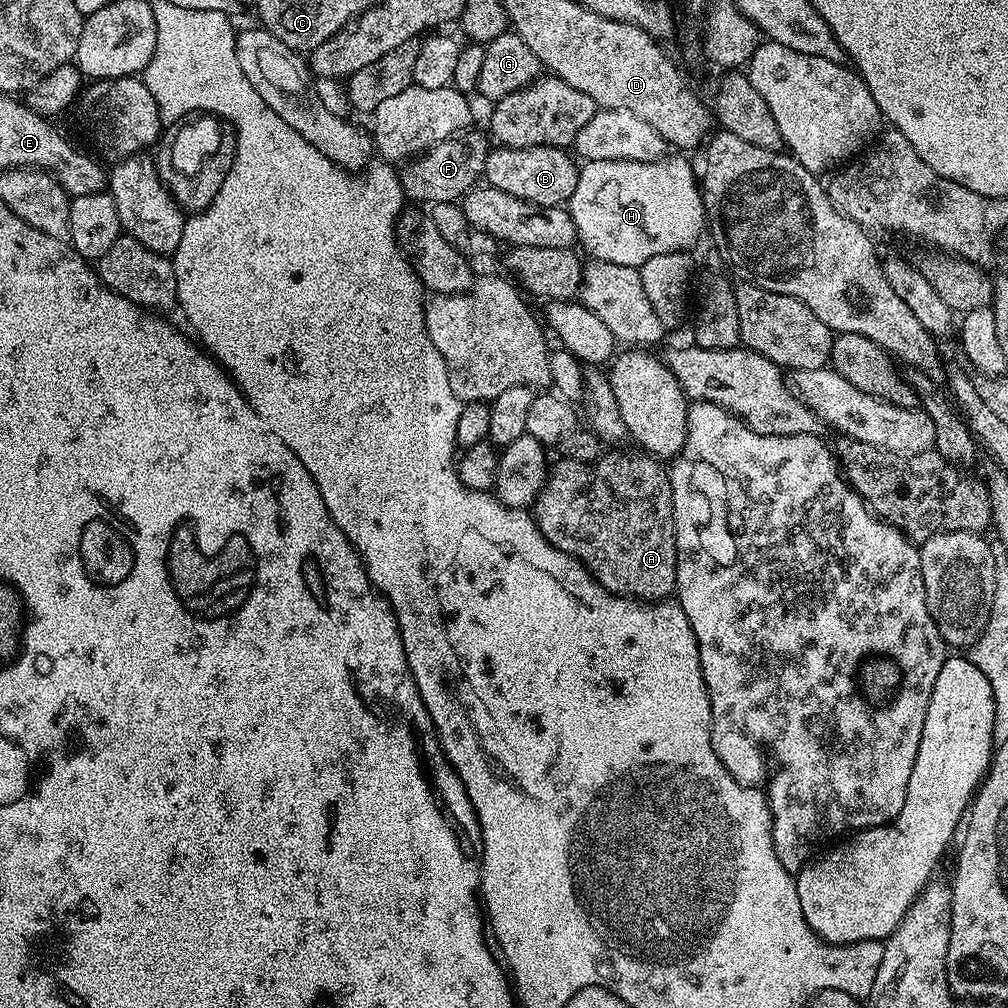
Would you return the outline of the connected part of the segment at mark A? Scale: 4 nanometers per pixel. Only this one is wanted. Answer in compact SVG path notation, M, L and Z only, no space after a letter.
M624 450L601 455L595 464L557 459L557 464L551 465L541 492L536 495L534 519L540 533L558 550L580 561L607 592L645 602L667 600L676 591L672 478L669 469L657 457L643 450L620 451Z

